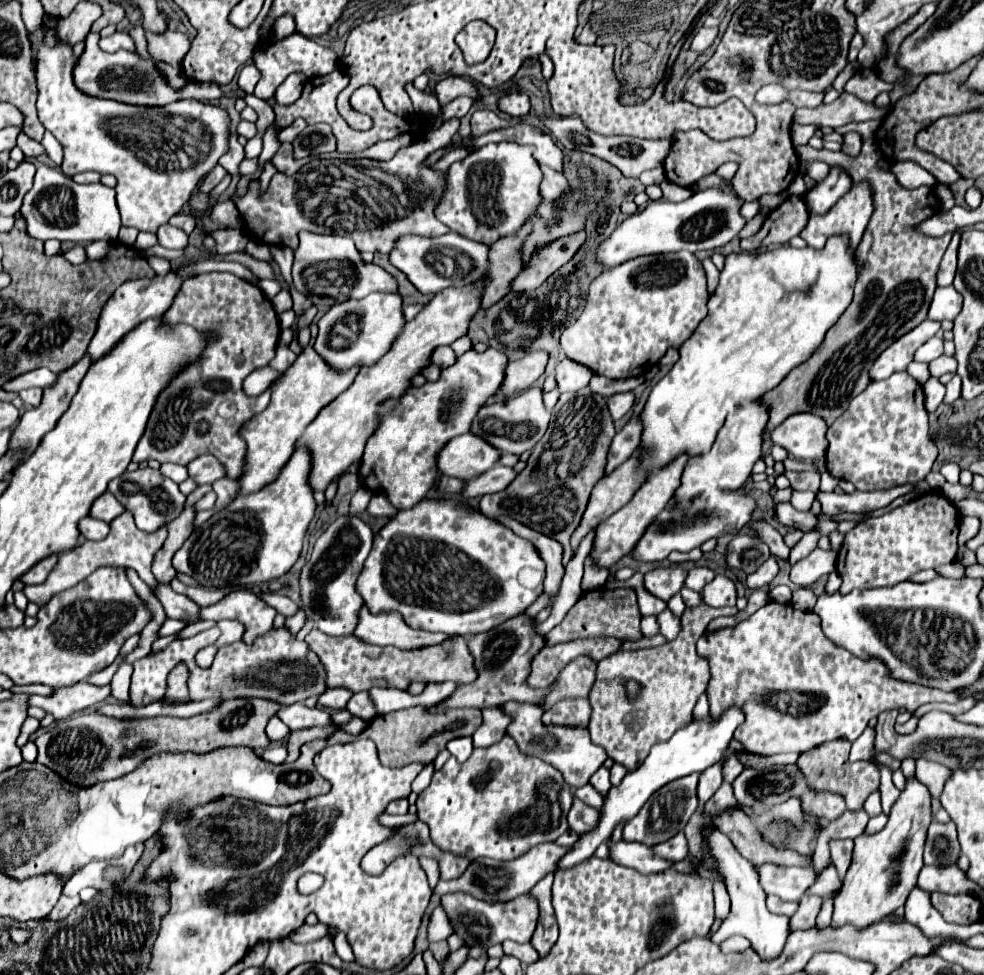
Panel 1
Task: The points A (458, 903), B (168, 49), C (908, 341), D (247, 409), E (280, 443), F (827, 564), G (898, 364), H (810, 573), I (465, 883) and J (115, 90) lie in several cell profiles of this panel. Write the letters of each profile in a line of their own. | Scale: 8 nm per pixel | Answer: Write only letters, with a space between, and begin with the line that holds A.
A
B
C G
D
E
F H
I
J

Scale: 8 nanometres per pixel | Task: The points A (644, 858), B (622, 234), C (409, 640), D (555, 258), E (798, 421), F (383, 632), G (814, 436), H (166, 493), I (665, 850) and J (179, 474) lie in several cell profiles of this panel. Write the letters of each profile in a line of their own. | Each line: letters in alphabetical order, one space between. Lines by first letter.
A
B
C F
D
E G
H
I
J

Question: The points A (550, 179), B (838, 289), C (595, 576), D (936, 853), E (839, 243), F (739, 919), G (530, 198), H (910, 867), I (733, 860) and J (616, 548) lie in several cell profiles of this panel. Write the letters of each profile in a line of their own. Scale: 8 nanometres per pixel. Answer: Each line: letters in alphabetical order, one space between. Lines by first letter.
A
B E
C
D
F I
G
H
J

